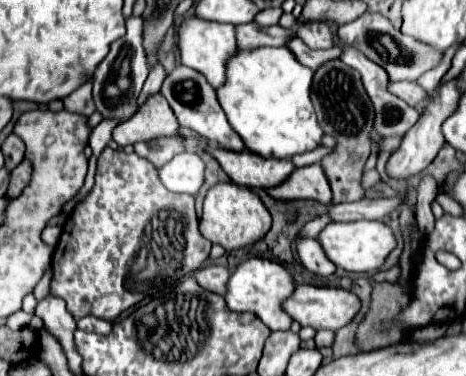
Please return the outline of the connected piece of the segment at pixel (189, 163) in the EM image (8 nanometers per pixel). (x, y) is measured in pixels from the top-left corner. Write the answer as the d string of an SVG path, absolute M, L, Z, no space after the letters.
M182 152L158 170L160 180L172 192L196 194L204 184L204 162L196 152Z

